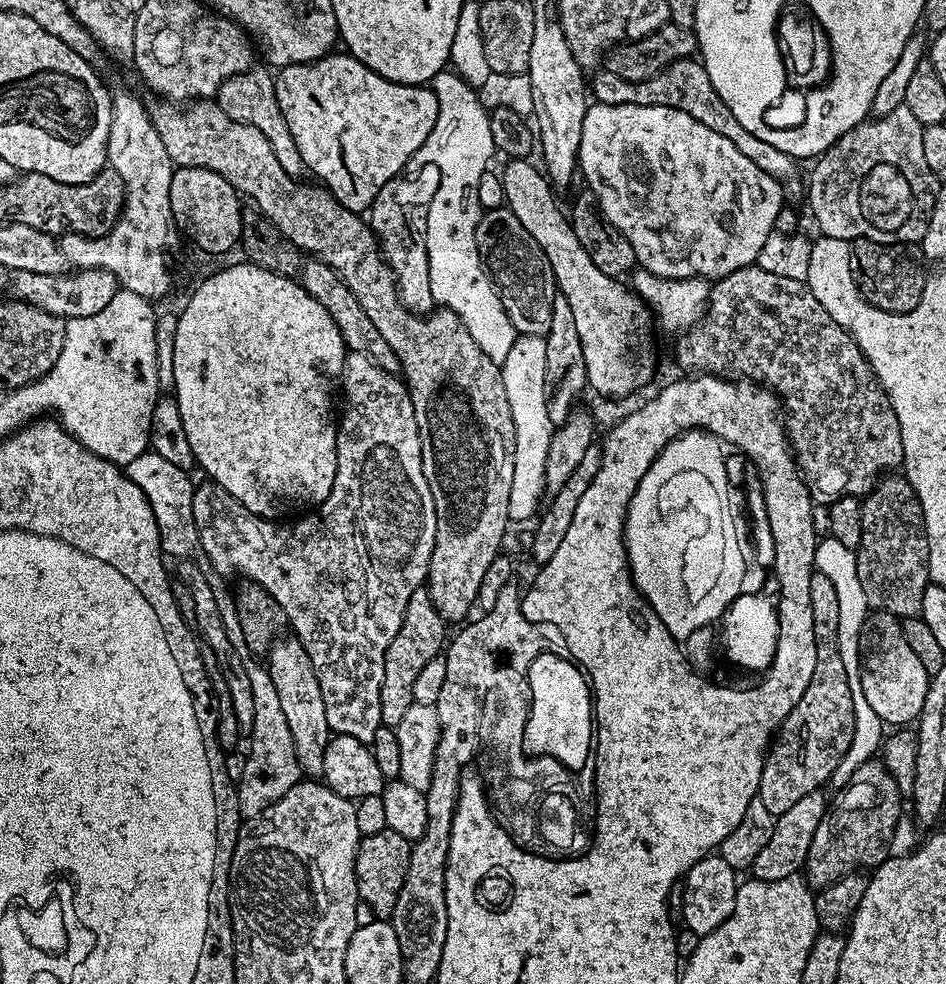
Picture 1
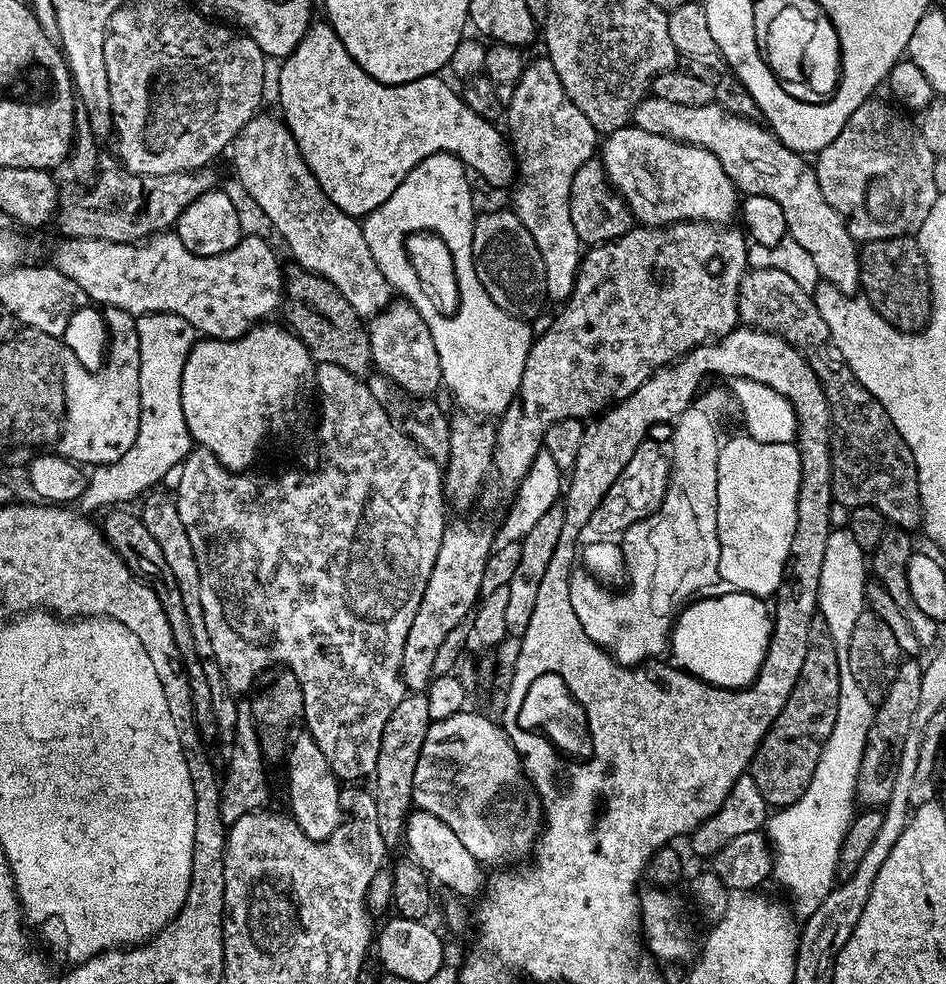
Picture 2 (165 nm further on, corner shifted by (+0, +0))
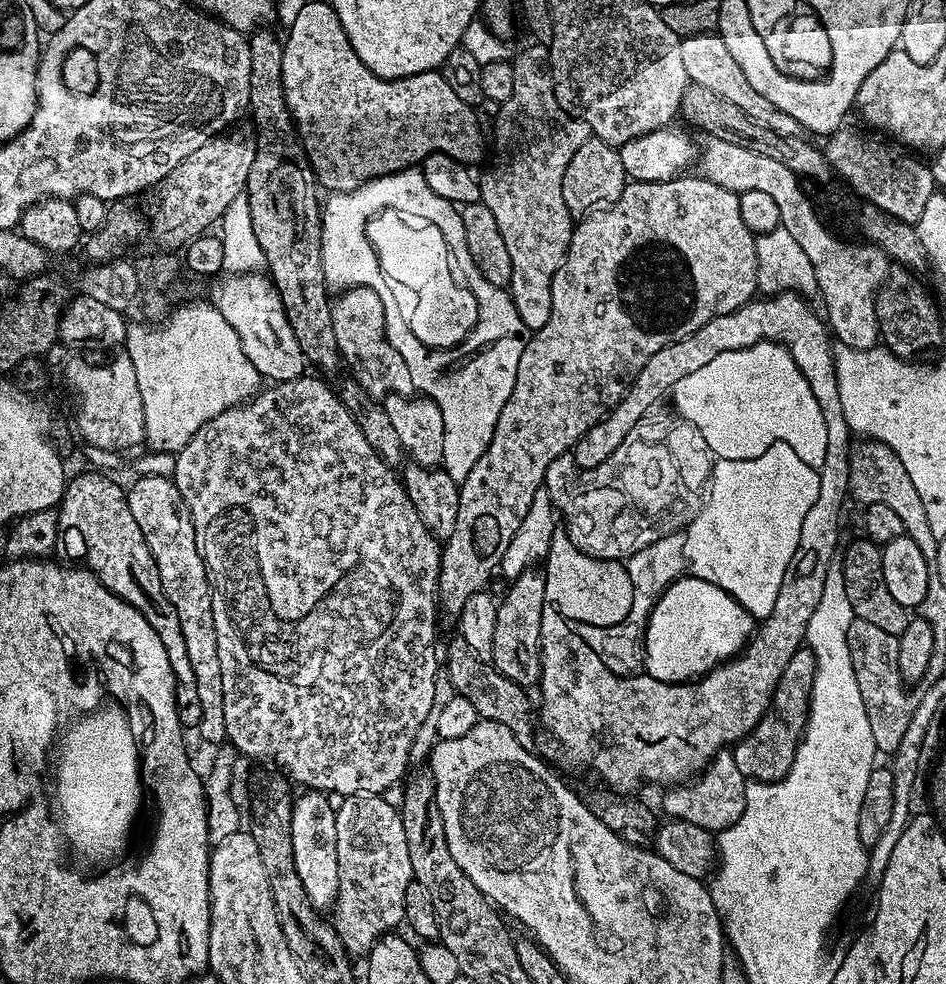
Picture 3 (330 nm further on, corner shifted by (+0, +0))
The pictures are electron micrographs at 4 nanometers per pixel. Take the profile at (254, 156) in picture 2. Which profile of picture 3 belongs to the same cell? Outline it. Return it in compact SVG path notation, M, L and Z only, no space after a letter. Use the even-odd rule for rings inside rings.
M368 287L341 291L331 301L330 307L334 322L334 338L338 342L343 367L352 371L349 372L351 379L362 386L364 393L377 402L383 401L385 396L392 393L411 393L414 385L410 378L410 370L403 362L402 355L398 354L385 336L386 311L379 294Z

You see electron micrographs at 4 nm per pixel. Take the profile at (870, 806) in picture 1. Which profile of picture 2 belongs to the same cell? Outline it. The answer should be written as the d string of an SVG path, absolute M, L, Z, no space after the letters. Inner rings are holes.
M908 658L901 663L900 669L892 684L885 692L883 700L875 709L872 725L866 738L866 746L862 754L862 766L858 770L856 779L856 799L869 809L876 810L888 803L890 790L894 790L894 778L898 760L902 758L902 746L906 734L912 729L912 719L918 710L918 690L922 690L922 674L924 673L921 661Z

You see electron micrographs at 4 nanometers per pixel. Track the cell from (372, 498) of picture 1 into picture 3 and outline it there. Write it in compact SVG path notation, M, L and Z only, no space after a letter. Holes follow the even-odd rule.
M305 374L293 380L281 380L265 387L256 393L251 400L237 404L236 407L218 414L218 418L210 418L186 442L186 446L176 455L176 473L174 479L186 506L190 510L190 518L194 522L194 534L198 542L198 550L202 562L206 566L208 581L212 587L212 605L214 606L214 630L218 634L218 662L222 662L222 710L226 714L227 743L241 757L249 756L252 760L265 760L268 764L277 764L277 769L283 770L293 785L303 786L308 790L315 790L325 794L337 792L337 797L358 796L361 794L384 794L387 788L392 788L396 783L399 785L405 779L408 768L408 755L412 752L412 743L420 732L424 723L429 723L434 709L437 707L436 700L436 612L438 613L438 581L440 579L440 554L442 551L441 541L432 535L430 529L422 522L414 510L414 506L408 497L408 490L404 487L401 477L394 473L393 465L388 464L366 442L366 434L362 434L362 426L354 418L354 414L341 402L337 389L331 388L319 375L311 376Z

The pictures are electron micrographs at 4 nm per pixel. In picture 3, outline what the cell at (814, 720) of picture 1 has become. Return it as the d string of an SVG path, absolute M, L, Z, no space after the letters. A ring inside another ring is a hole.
M801 646L786 662L786 670L782 670L782 678L778 678L778 686L772 691L772 704L766 714L731 749L734 766L742 770L745 781L778 782L786 778L790 766L794 766L794 754L800 745L800 737L804 735L804 727L808 721L808 703L812 697L816 659L812 649Z

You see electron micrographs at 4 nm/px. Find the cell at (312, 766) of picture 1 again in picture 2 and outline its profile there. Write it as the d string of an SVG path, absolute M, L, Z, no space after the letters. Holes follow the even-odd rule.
M300 730L293 735L286 757L288 764L288 804L290 815L298 822L298 826L311 840L325 840L334 834L334 830L342 823L340 807L341 781L336 779L330 762L318 750L314 738L307 730Z

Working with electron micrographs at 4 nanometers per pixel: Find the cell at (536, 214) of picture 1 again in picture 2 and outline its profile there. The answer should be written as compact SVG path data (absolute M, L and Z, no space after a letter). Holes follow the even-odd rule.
M327 22L309 24L302 42L298 42L298 46L281 64L284 64L280 68L281 110L279 109L279 111L282 113L282 119L294 134L294 138L298 142L298 150L302 150L302 158L306 158L306 166L310 166L314 178L318 178L318 182L330 198L330 202L334 202L334 206L338 206L338 210L342 210L346 214L357 218L370 215L378 206L382 206L382 202L386 202L386 198L390 198L390 194L394 194L394 190L398 190L398 186L406 178L406 174L410 174L410 170L414 170L414 166L418 166L418 162L439 152L449 152L452 156L459 156L465 168L471 170L476 176L484 178L492 190L504 187L507 189L518 175L518 165L512 154L512 145L506 139L505 133L501 129L499 132L493 121L474 114L474 110L470 110L470 106L464 104L463 95L457 89L455 92L446 81L440 80L439 75L423 76L414 82L405 84L383 84L370 78L370 74L366 74L366 70L362 70L362 66L358 66L358 62L354 62L354 58L350 58L350 50L346 50L346 46L342 46L342 38L338 38L338 34Z

